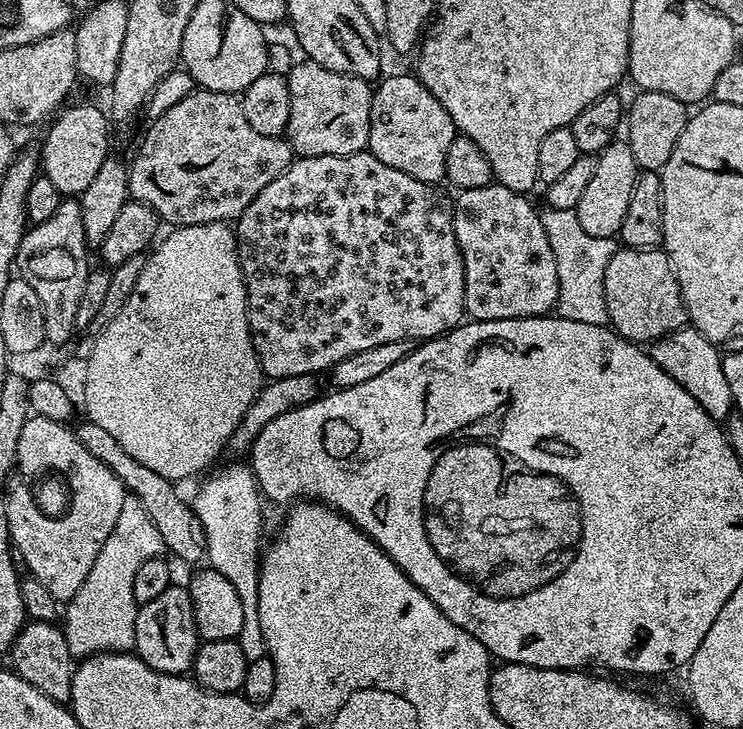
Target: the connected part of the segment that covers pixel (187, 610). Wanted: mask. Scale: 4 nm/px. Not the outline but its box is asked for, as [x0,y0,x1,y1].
[134,587,202,675]

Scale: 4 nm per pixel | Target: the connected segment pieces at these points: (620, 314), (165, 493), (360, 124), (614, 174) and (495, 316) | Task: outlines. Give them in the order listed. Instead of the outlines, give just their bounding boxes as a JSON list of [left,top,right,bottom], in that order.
[[604,247,689,342],[75,422,206,565],[286,58,373,157],[574,139,638,238],[452,183,558,320]]

